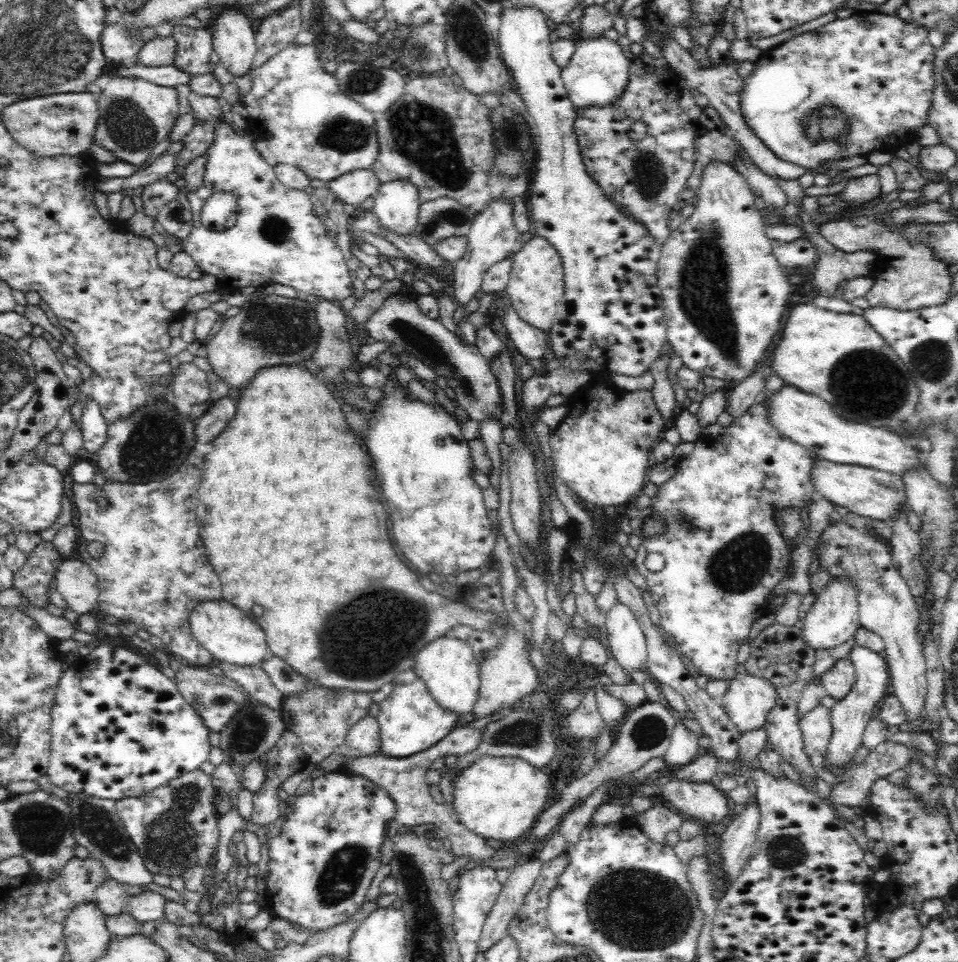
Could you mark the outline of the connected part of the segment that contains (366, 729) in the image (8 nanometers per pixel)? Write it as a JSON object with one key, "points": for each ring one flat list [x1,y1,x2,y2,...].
{"points":[[367,715,350,728,337,752,345,757,380,756,380,737,377,718]]}

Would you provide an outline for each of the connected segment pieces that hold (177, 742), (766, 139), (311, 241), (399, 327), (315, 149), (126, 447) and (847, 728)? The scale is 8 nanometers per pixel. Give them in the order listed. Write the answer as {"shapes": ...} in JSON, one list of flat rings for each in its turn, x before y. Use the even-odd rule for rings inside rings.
{"shapes":[[[102,644,90,651,87,656,75,657,73,663,68,665,62,672,61,680,56,688,56,700,53,700,51,718,49,730,51,736,51,752,47,770,50,784,58,786,58,788,64,788,69,793,83,793,85,796,90,796,94,800,96,798,104,798,117,801,152,792,155,788,174,780,176,777,198,770,204,762,208,761,212,748,210,739,208,739,208,733,210,731,208,731,208,728,204,725,204,721,200,719,196,710,190,704,184,702,184,697,178,693,176,682,172,682,170,678,167,678,162,673,161,668,156,670,150,663,146,664,142,655,134,654,121,646]],[[856,12,764,50,745,79,740,94,742,115,752,133,778,158,806,170,816,170,830,160,866,157,872,152,895,154,898,148,916,141,920,128,926,126,934,90,932,68,934,47,923,26,903,21,898,15]],[[191,90,187,99,195,123,202,121,216,123,216,138,205,153,206,166,202,186,187,194,193,215,193,230,185,240,182,250,192,257,202,274,215,276,219,287,229,292,239,290,244,286,264,288,269,284,284,284,284,286,292,286,298,294,314,294,319,299,326,299,337,304,350,296,353,291,353,282,348,265,346,265,346,258,335,239,328,238,327,228,323,226,323,222,313,213,313,205,308,193,304,190,285,187,278,180,273,166,266,163,262,155,254,148,253,141,224,119,216,97,197,95],[220,191,233,194,238,202,239,214,233,229,216,233,203,227,201,209,212,194]],[[402,293,393,294,382,302,381,308,376,310,362,326,366,329,366,333,372,341,392,343,396,350,402,349,402,352,414,356,416,360,422,361,430,369,434,370,434,373,438,373,438,376,445,378,447,390,454,395,454,402,458,402,466,412,468,420,472,419,480,422,488,417,500,419,502,414,501,394,496,377,490,372,486,357,482,356,475,344,470,346,460,343,455,334,446,329,446,326,440,320,429,318,421,313,416,300,410,299]],[[292,43,264,62,260,68,251,70,252,86,243,98,248,112,247,130,258,139,265,140,269,150,280,164,294,165,312,180,332,182,338,176,358,169,370,169,378,160,378,133,375,115,366,111,360,103,350,99,338,88,338,79,322,69,322,62,314,45]],[[148,399,146,404,138,407,125,419,107,424,107,437,101,449,92,457,97,470,106,479,121,483,147,484,152,481,164,480,172,476,182,462,186,462,188,454,192,452,194,444,194,421,188,415,182,415,176,407,162,399]],[[854,645,848,652,855,670,855,684,846,698,836,701,831,709,832,736,824,760,830,767,845,767,861,746,862,736,868,722,875,716,877,705,890,693,888,665,883,653,875,653,862,646]]]}

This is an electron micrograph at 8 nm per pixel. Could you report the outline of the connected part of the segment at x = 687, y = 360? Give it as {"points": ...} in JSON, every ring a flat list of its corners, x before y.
{"points":[[710,162,704,172,702,172,702,180,698,188,698,194,693,208,687,214,687,220,680,225,678,229,672,231,670,238,666,240,666,244,662,247,661,257,658,262,658,282,663,294,663,312,665,313,665,321,667,324,667,341,674,348,674,354,680,356,683,364,690,370,694,370,703,376,712,376,712,378,720,378,725,382,742,382,744,378,752,376,758,362,762,362,766,352,771,350,781,337,783,319,785,318,784,310,788,304,788,296,790,296,790,283,785,270,778,263,778,259,774,256,771,240,766,236,767,225,762,221,762,214,755,206,755,194,752,194,749,184,745,178,736,170,723,162]]}

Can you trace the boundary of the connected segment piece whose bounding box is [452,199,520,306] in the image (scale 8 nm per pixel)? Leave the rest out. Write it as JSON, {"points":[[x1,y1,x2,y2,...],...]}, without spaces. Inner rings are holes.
{"points":[[504,199,491,201,485,210,475,216,472,227,468,232,468,246,460,261,453,264,453,288,454,294,460,306,466,305,474,294,478,292,483,283,483,276,494,264,505,260,506,256,512,256,517,249,520,233,514,226,514,202]]}

